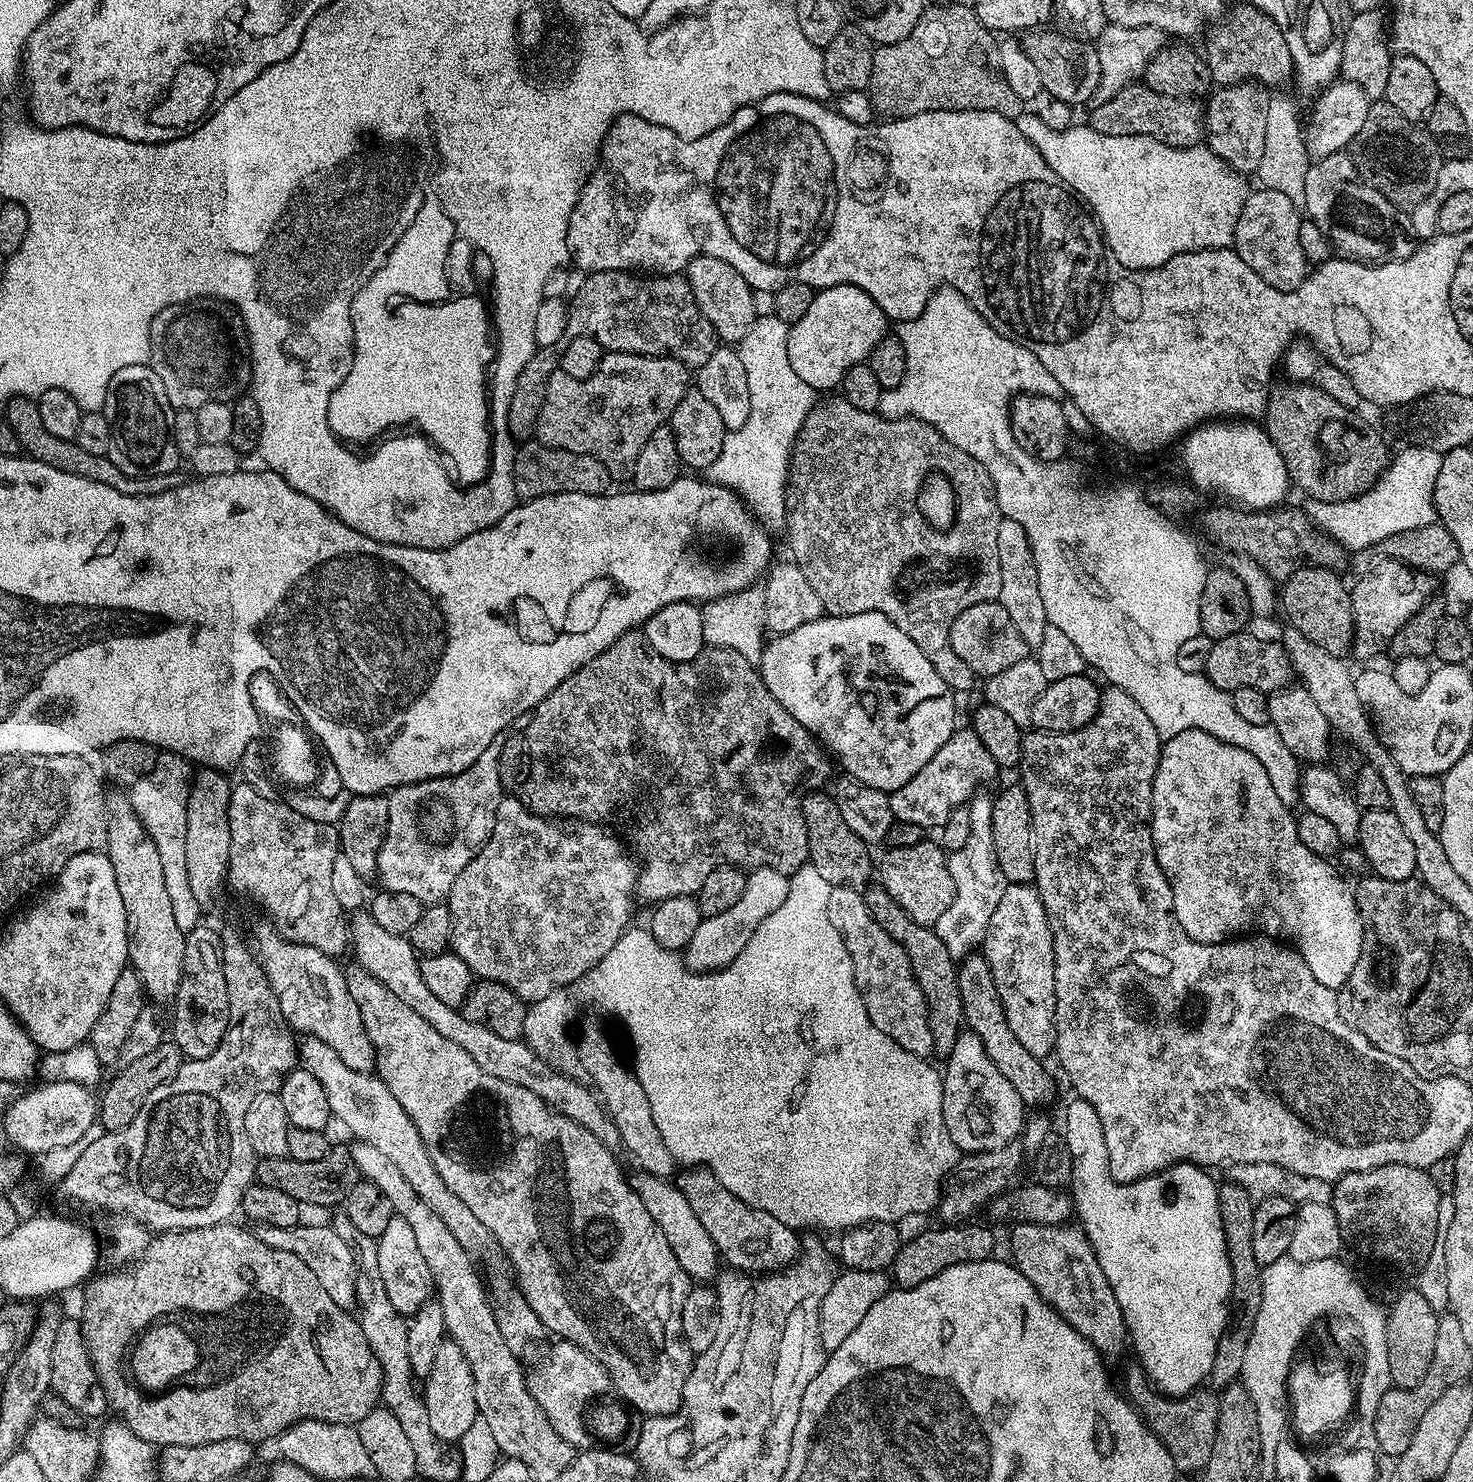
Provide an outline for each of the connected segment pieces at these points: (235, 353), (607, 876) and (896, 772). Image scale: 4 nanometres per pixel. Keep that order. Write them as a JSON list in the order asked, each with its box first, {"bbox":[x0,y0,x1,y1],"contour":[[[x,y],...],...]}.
[{"bbox":[150,298,251,410],"contour":[[[201,298],[166,306],[152,319],[150,346],[150,367],[162,378],[173,409],[195,410],[215,400],[232,402],[251,385],[248,338],[236,309],[223,300]]]},{"bbox":[446,794,638,1006],"contour":[[[508,794],[501,799],[498,810],[496,811],[496,821],[494,830],[490,838],[485,842],[484,849],[468,863],[466,870],[454,878],[454,886],[450,886],[446,897],[446,903],[450,910],[452,919],[452,942],[451,951],[456,953],[466,966],[470,966],[473,977],[490,982],[502,982],[518,994],[524,1003],[531,1006],[546,998],[546,994],[554,994],[554,990],[559,988],[568,988],[579,982],[610,950],[614,950],[614,942],[618,942],[620,935],[629,927],[628,919],[632,916],[632,900],[636,896],[636,877],[638,875],[638,864],[635,859],[624,849],[624,844],[616,836],[611,836],[604,829],[605,825],[600,822],[576,822],[571,825],[572,828],[567,832],[563,823],[547,816],[539,816],[528,809],[523,799],[515,795]]]},{"bbox":[758,614,958,794],"contour":[[[825,614],[798,630],[773,635],[760,653],[758,671],[770,694],[806,726],[851,779],[889,794],[906,786],[958,728],[952,689],[938,678],[914,638],[906,638],[886,614]]]}]

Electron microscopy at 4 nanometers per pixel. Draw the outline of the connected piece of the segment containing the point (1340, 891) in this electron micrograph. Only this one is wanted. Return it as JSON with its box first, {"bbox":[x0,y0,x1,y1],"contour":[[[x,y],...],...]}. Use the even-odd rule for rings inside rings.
{"bbox":[1152,730,1366,990],"contour":[[[1182,730],[1182,734],[1169,736],[1163,741],[1152,787],[1152,841],[1156,847],[1158,862],[1172,887],[1174,914],[1182,930],[1186,930],[1186,934],[1199,944],[1223,944],[1225,940],[1243,937],[1249,930],[1287,942],[1304,959],[1306,966],[1310,966],[1314,978],[1318,978],[1322,986],[1339,990],[1362,958],[1363,952],[1360,951],[1364,948],[1364,936],[1366,940],[1366,925],[1360,918],[1360,911],[1356,909],[1356,897],[1350,884],[1328,865],[1331,863],[1325,857],[1314,854],[1306,850],[1306,846],[1302,846],[1302,838],[1298,838],[1297,817],[1294,812],[1292,816],[1292,811],[1289,805],[1282,802],[1282,798],[1278,798],[1278,790],[1274,790],[1262,762],[1258,762],[1254,754],[1238,746],[1230,746],[1200,730]]]}

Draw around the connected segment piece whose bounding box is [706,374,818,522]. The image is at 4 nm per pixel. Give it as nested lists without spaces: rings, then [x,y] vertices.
[[[746,376],[750,382],[750,418],[736,432],[728,432],[722,442],[722,454],[706,470],[706,476],[713,484],[720,484],[736,493],[748,505],[753,516],[761,522],[783,521],[784,498],[788,491],[788,473],[792,462],[792,446],[802,430],[808,415],[818,403],[817,389],[810,387],[802,378],[795,376]]]

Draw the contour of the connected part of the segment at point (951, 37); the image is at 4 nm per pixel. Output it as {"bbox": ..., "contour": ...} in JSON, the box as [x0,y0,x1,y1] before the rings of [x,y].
{"bbox":[866,4,1026,120],"contour":[[[952,4],[949,8],[925,7],[920,23],[914,26],[914,30],[902,42],[897,44],[881,44],[874,51],[874,66],[870,74],[870,82],[866,89],[871,101],[872,107],[877,113],[885,112],[885,117],[899,118],[901,116],[913,116],[914,114],[926,114],[930,110],[986,110],[994,114],[1002,114],[1008,120],[1015,120],[1017,116],[1023,116],[1026,112],[1025,101],[1010,90],[1010,82],[1002,74],[1002,62],[1000,61],[1000,45],[997,37],[976,17],[975,11],[964,4]]]}

